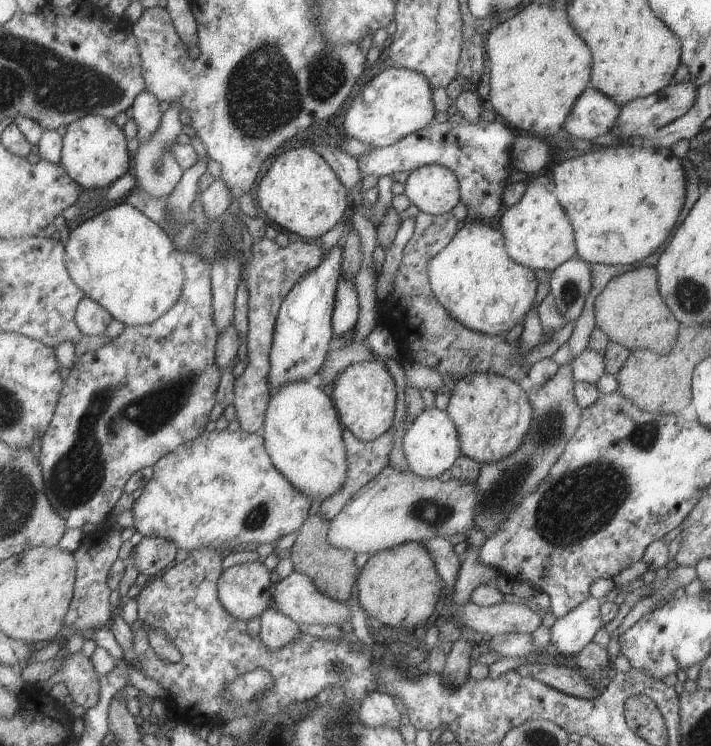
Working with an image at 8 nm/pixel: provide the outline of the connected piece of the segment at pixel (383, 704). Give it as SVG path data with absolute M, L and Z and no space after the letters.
M369 692L360 702L358 720L363 726L387 726L399 730L404 719L399 714L392 696L380 692Z

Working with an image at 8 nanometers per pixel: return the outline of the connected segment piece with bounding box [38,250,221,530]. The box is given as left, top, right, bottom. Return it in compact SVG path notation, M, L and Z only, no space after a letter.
M195 252L180 253L181 266L185 274L183 286L179 300L173 304L171 310L167 310L163 316L159 316L155 322L145 326L125 325L123 332L119 336L114 336L100 348L89 350L80 355L77 362L70 368L69 376L62 380L63 388L59 391L59 400L53 409L49 426L46 428L43 438L40 438L38 465L42 472L43 490L45 498L49 501L55 514L59 514L64 520L66 530L70 528L80 528L83 524L100 524L102 521L106 524L111 518L111 510L117 499L123 494L123 486L134 472L143 467L152 467L164 454L169 454L171 450L177 448L180 444L191 442L204 431L205 424L209 420L209 413L215 406L215 392L220 381L220 370L215 364L215 348L217 340L217 328L211 318L211 285L209 265L199 254Z

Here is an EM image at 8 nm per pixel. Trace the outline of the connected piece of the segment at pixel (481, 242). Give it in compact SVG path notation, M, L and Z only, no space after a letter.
M464 220L453 234L453 238L427 262L427 272L431 292L454 318L465 328L487 336L506 334L509 330L525 322L527 312L531 310L537 292L537 282L530 268L513 262L505 250L501 229L495 230L490 223Z

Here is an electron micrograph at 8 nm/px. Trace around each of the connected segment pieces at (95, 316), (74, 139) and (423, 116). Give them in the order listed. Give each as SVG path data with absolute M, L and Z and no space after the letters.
M89 297L81 298L75 307L74 320L82 335L101 336L111 319L107 310Z
M97 115L82 116L66 126L62 136L60 164L81 189L102 189L131 172L132 161L129 160L125 144L125 134L113 123L113 119L107 120Z
M397 66L381 69L351 98L351 105L343 114L342 126L346 138L353 137L371 147L395 144L431 122L435 114L431 92L429 82L419 72Z

